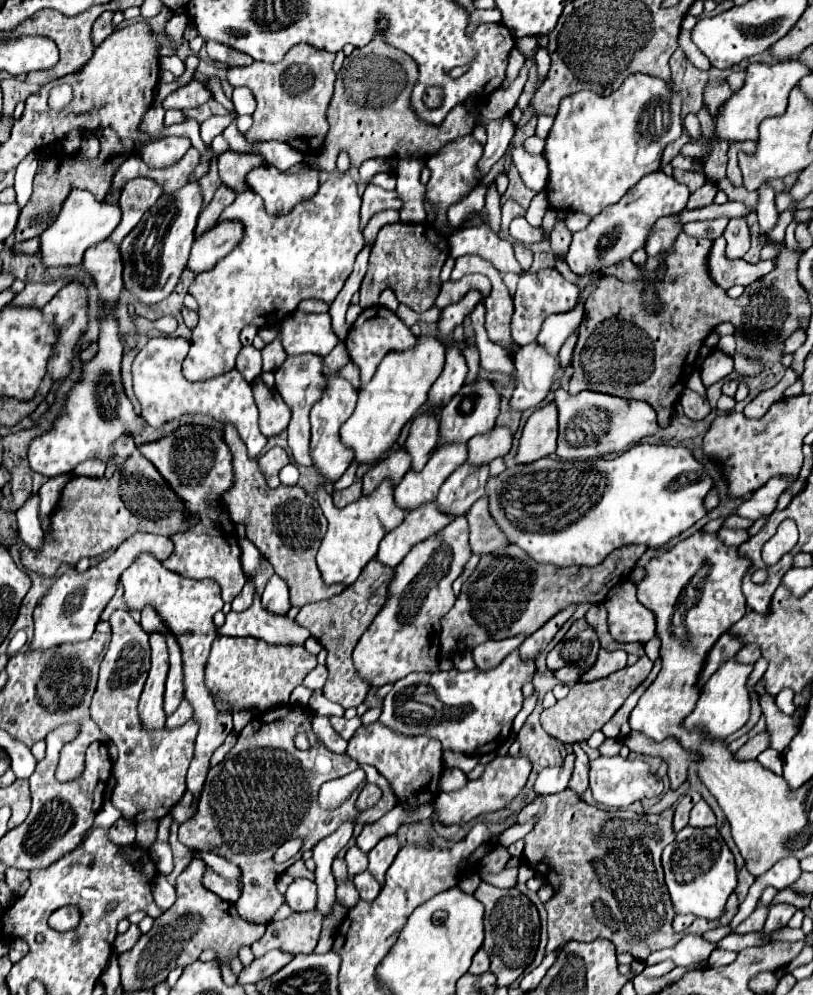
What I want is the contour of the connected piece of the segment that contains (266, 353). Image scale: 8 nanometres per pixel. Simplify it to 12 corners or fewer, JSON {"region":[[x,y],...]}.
{"region":[[279,343],[261,349],[263,371],[275,371],[287,359],[287,353]]}

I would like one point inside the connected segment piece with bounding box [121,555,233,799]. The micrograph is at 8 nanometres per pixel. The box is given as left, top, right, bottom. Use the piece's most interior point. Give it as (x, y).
(186, 606)

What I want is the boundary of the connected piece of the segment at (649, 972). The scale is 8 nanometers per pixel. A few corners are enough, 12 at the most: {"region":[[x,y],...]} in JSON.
{"region":[[661,961],[643,969],[645,977],[661,977],[675,967],[673,961]]}

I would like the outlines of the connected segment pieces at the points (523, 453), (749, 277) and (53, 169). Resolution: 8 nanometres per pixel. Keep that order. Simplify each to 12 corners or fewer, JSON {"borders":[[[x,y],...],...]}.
{"borders":[[[557,405],[537,409],[525,423],[517,463],[553,455]],[[725,237],[707,255],[711,279],[721,287],[749,285],[767,275],[773,261],[725,259]],[[99,129],[97,159],[53,155],[35,175],[15,241],[55,221],[71,185],[107,195],[129,153],[115,131]]]}

